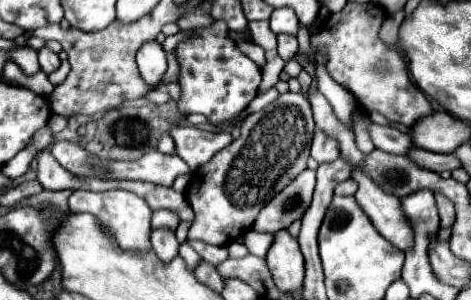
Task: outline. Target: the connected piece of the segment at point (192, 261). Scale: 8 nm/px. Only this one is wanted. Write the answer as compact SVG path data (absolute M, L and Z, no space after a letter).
M187 242L181 244L181 248L179 248L179 256L187 262L187 268L189 268L189 270L195 270L195 268L199 266L199 262L201 262L201 256L199 256Z

